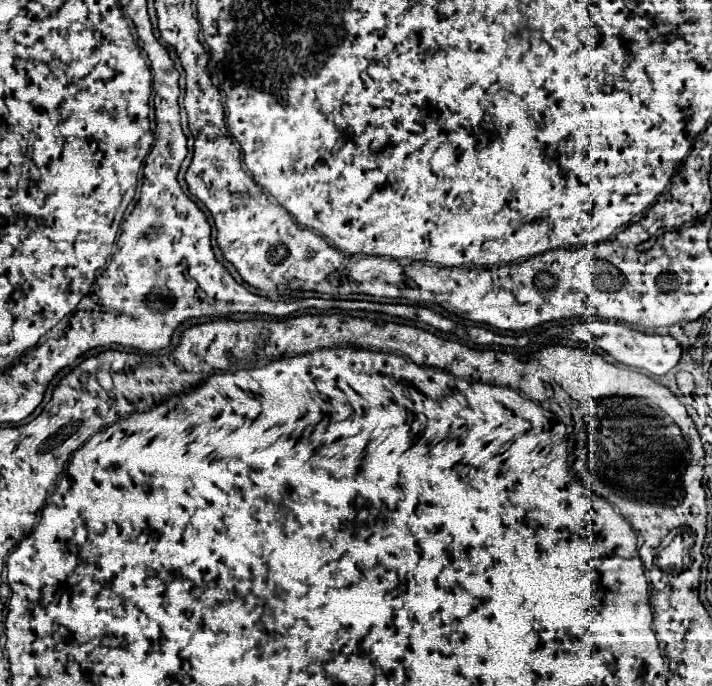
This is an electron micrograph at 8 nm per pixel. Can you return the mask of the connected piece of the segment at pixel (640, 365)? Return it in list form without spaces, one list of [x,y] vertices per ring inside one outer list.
[[[591,320],[591,322],[577,322],[575,324],[575,340],[593,344],[607,352],[615,362],[643,370],[647,374],[667,374],[673,370],[681,358],[681,346],[671,336],[661,334],[645,334],[639,330],[631,330],[621,322],[609,322],[609,320]]]

